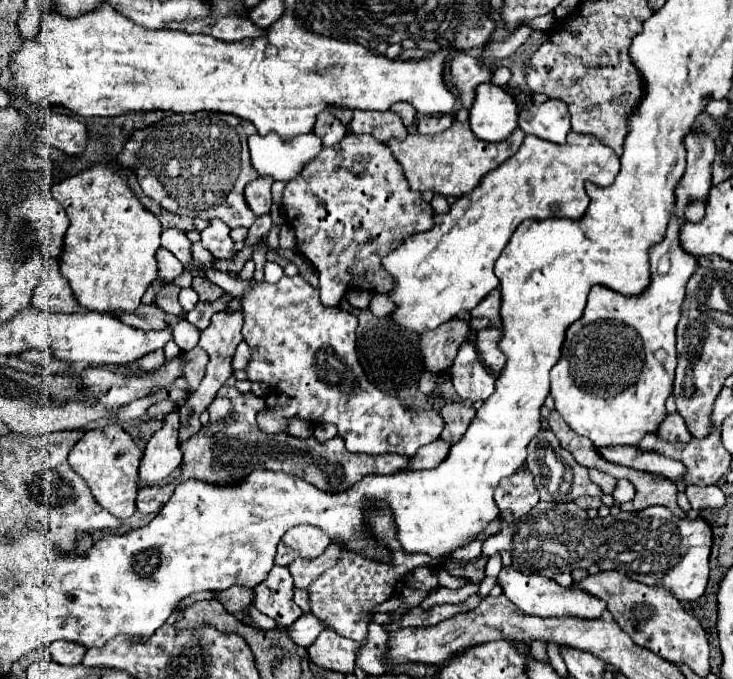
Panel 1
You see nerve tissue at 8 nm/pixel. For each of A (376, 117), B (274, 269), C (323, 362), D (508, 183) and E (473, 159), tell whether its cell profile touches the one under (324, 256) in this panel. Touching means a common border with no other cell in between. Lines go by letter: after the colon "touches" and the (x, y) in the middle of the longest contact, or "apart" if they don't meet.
A: touches (368, 135)
B: apart
C: touches (324, 304)
D: touches (396, 248)
E: touches (403, 170)

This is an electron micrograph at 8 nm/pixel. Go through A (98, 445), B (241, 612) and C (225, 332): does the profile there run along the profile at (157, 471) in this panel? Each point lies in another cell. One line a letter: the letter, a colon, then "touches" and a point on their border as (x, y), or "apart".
A: touches (138, 468)
B: apart
C: touches (179, 423)

